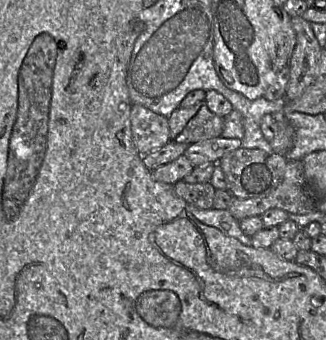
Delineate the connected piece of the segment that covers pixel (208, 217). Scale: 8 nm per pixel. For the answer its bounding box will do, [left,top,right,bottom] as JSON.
[187,204,252,246]

